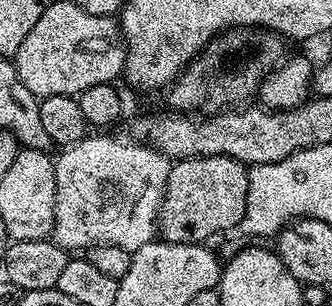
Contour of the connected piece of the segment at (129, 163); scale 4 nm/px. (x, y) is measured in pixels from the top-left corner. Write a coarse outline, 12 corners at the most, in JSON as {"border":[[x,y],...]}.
{"border":[[87,134],[53,161],[52,239],[133,253],[159,232],[171,160]]}

